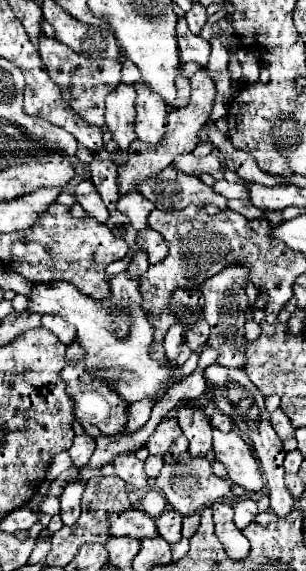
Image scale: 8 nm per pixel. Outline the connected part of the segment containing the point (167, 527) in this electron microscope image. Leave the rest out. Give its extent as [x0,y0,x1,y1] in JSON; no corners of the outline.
[156,511,182,543]

